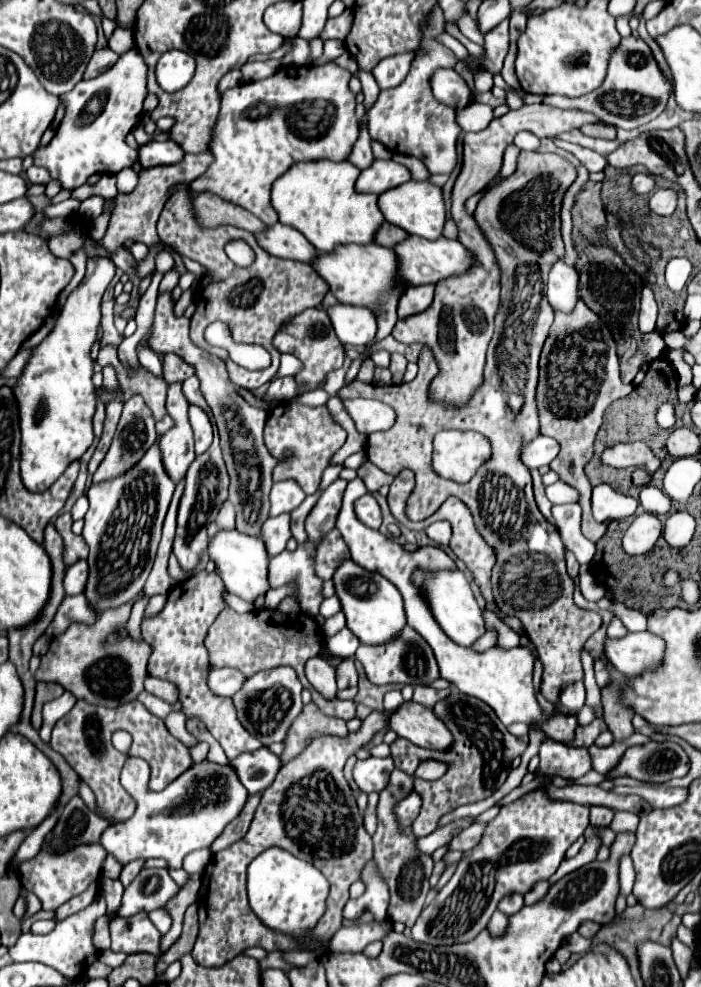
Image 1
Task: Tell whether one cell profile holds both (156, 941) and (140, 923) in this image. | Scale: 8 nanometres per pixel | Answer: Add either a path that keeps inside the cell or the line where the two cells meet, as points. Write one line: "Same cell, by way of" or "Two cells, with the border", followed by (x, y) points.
Same cell, by way of (151, 931)

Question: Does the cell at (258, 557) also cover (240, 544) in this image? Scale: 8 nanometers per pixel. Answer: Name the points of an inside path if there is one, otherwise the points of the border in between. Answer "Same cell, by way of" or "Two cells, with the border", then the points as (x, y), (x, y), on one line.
Same cell, by way of (249, 551)

